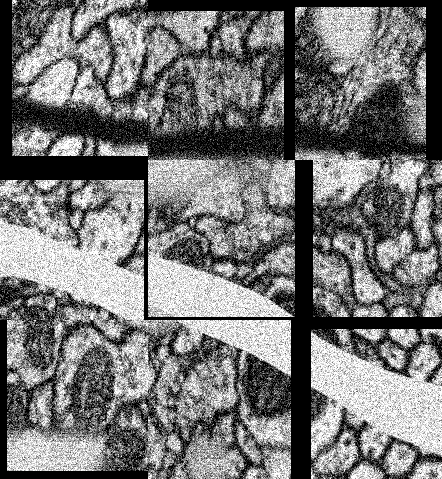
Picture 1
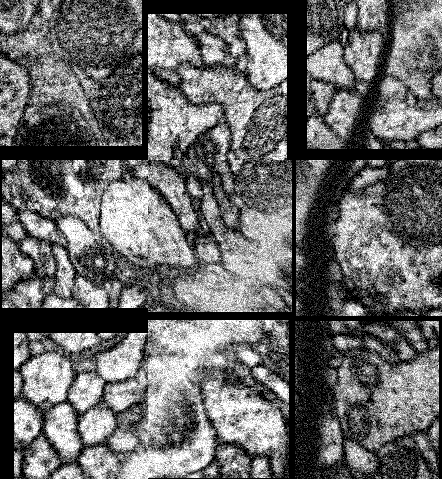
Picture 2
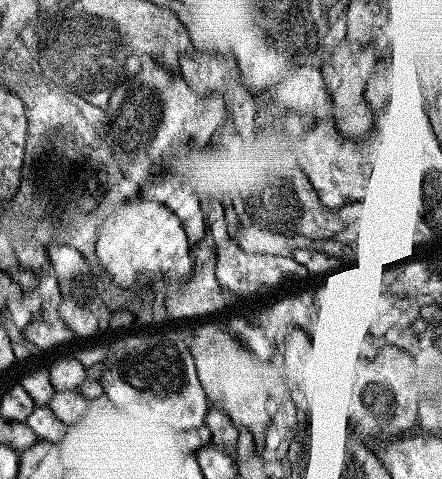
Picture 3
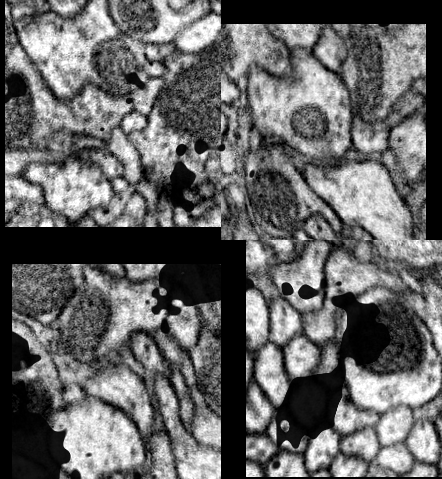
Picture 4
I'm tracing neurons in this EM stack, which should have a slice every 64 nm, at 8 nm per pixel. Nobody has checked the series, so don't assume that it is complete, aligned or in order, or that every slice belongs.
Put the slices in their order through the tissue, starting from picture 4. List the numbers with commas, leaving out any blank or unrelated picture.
4, 3, 2, 1

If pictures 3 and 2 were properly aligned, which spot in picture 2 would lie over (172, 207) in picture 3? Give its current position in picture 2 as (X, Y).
(158, 186)

